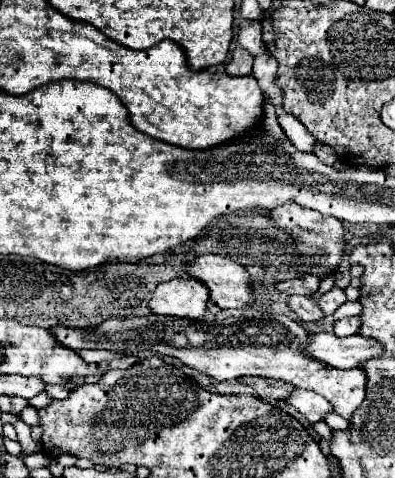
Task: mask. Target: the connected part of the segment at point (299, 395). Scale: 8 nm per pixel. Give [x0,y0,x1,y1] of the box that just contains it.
[286,389,334,423]

